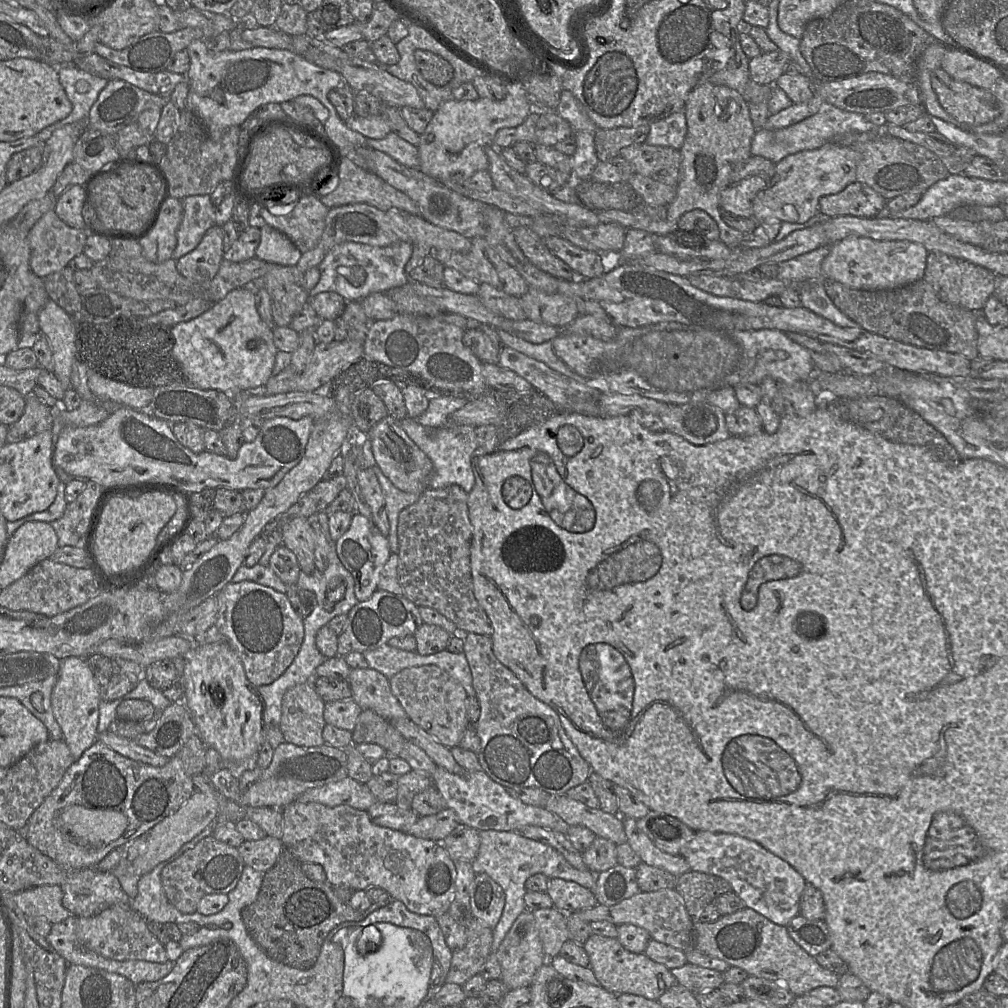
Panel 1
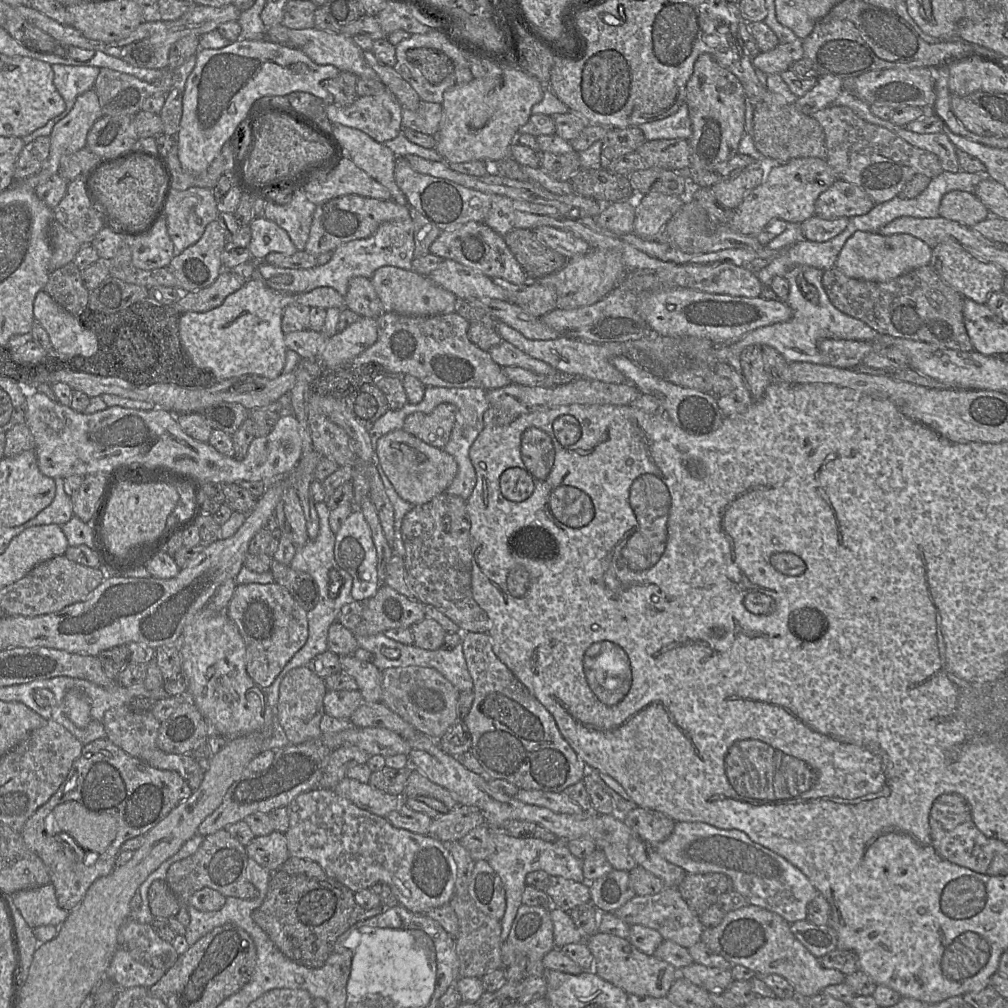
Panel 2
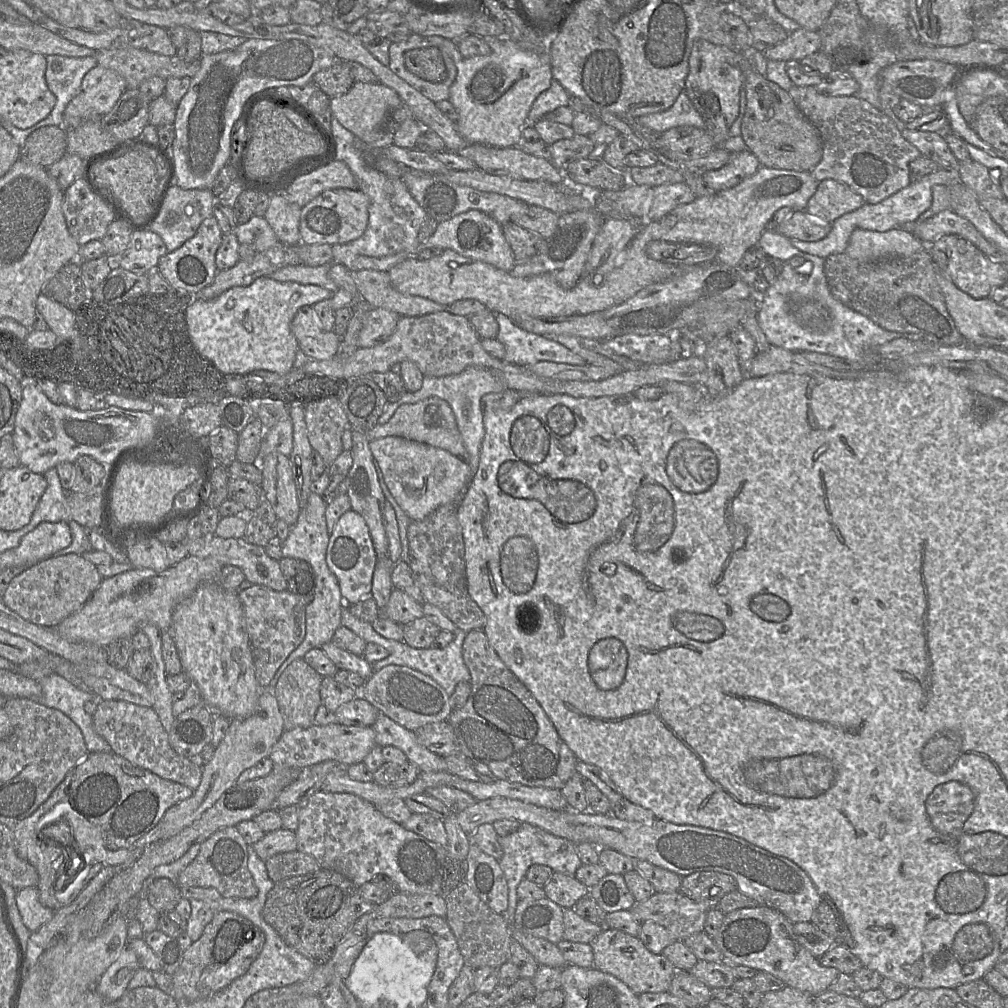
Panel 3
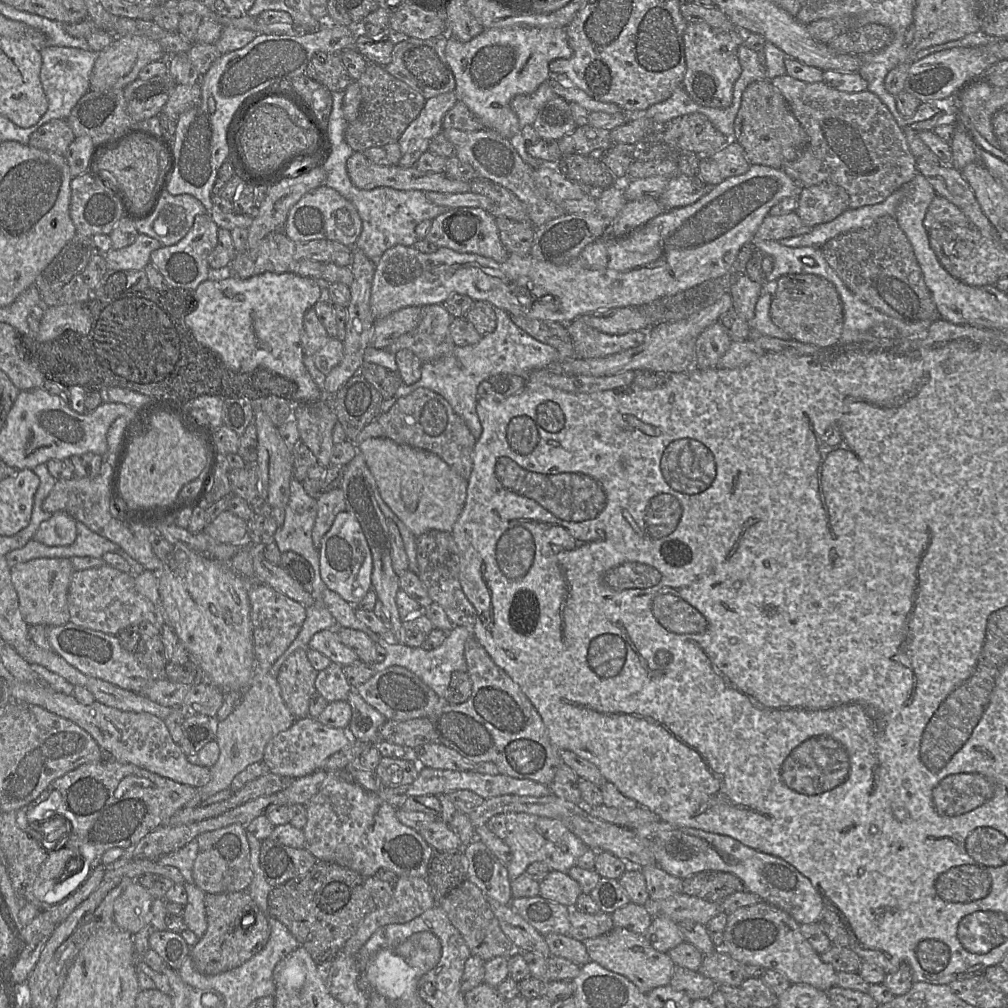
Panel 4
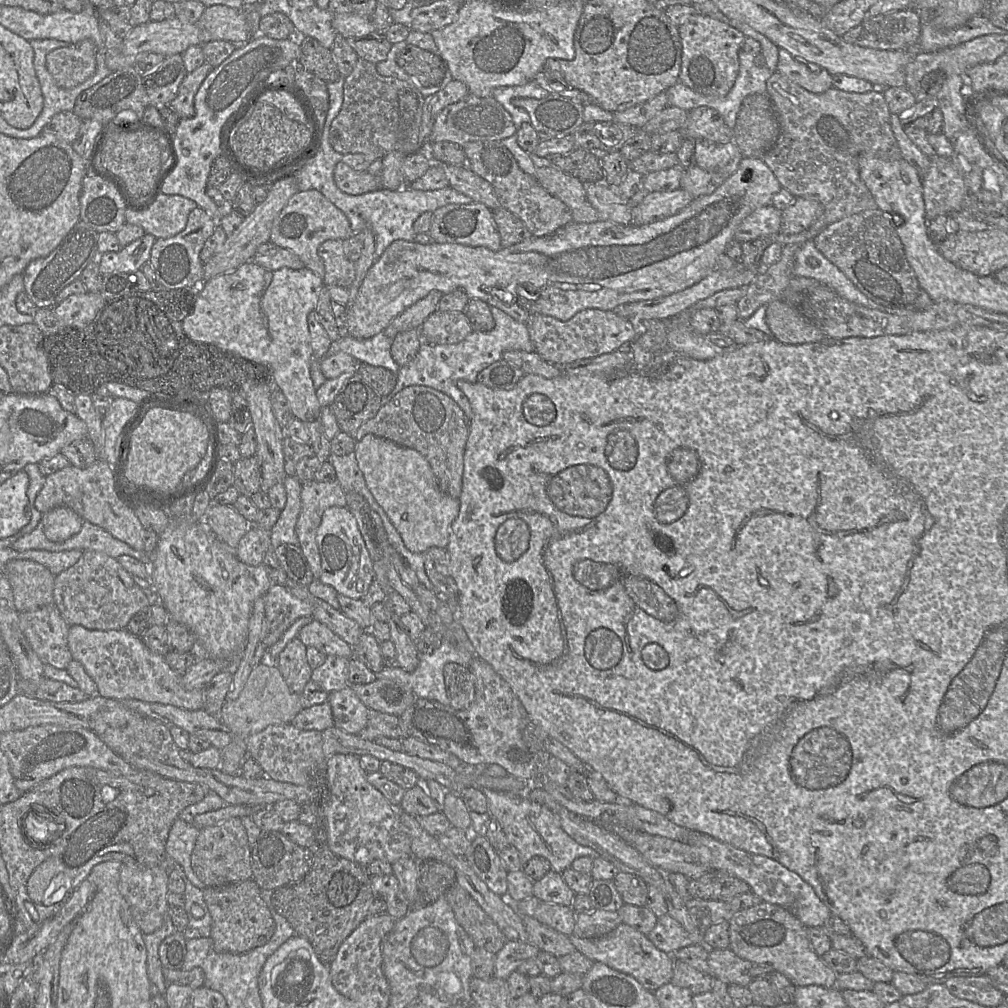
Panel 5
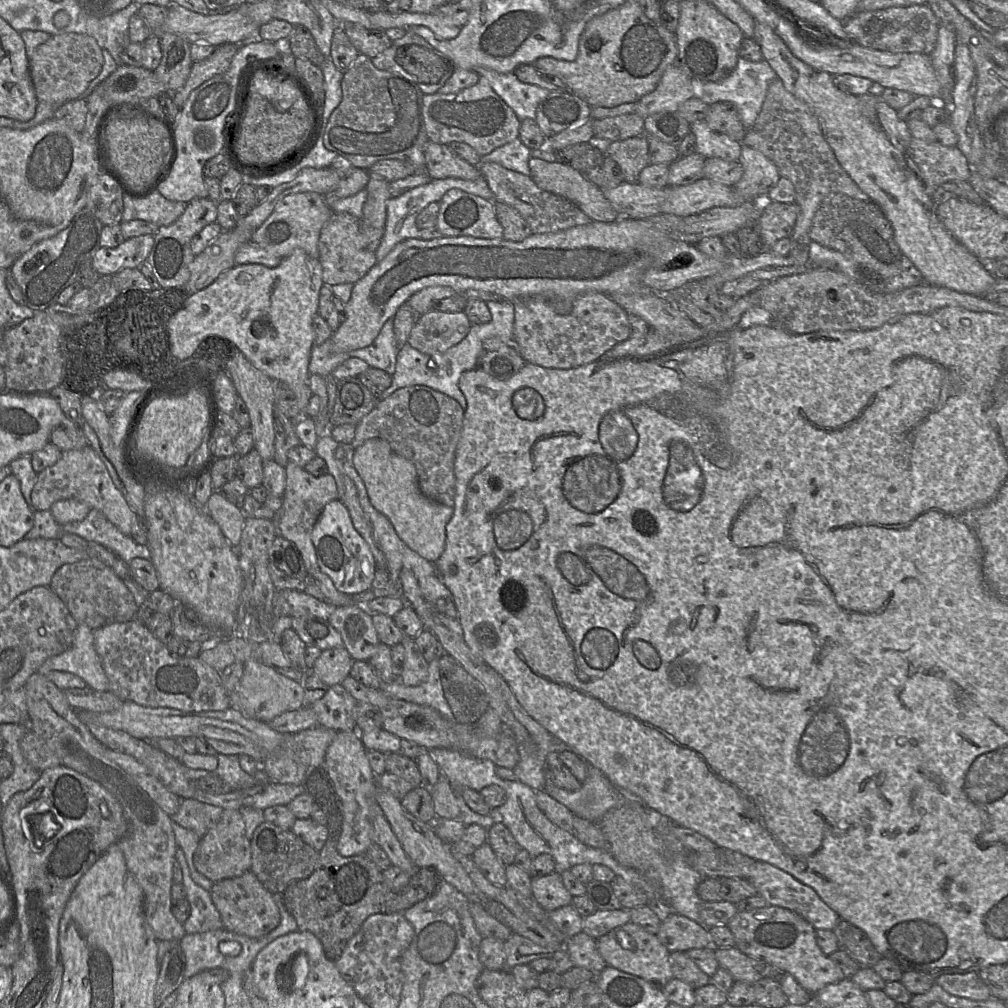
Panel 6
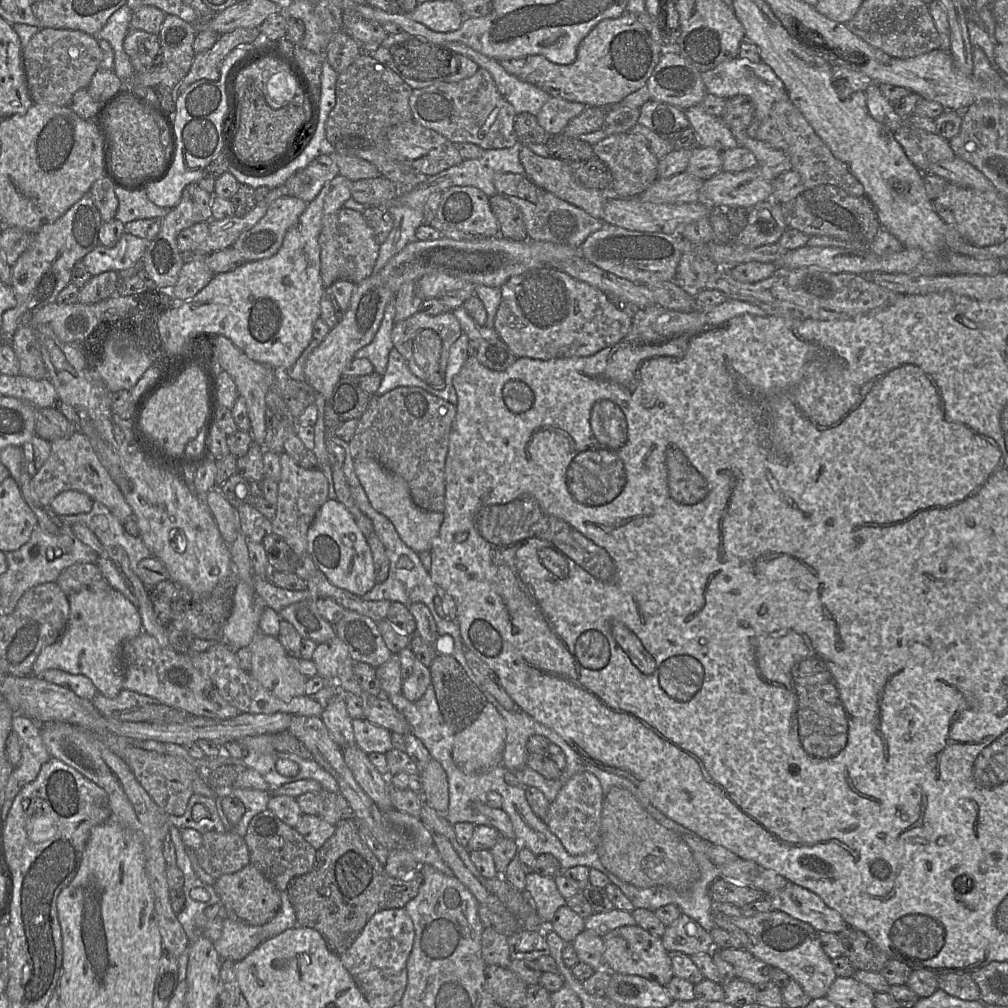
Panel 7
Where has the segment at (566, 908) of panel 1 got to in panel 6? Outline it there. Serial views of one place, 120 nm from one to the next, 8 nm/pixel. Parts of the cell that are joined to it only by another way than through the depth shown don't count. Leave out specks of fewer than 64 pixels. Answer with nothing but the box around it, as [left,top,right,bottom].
[531,871,573,912]

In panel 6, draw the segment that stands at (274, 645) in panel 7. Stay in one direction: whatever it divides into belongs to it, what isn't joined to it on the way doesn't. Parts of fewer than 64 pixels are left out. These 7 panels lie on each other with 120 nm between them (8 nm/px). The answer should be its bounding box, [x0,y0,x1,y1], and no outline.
[229,660,306,723]

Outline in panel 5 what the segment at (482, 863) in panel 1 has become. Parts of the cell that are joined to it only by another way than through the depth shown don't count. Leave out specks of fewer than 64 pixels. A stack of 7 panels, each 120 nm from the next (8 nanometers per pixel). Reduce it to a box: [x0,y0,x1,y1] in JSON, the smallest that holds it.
[481,789,600,873]

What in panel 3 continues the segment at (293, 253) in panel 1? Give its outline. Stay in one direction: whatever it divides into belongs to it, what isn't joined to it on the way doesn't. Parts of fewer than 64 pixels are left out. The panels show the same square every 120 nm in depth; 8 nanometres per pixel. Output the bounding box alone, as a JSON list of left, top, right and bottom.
[233,214,280,252]

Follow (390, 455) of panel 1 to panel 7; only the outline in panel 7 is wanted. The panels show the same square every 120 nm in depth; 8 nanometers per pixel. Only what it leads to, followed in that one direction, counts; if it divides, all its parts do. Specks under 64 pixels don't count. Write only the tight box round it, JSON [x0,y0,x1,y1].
[354,459,443,553]

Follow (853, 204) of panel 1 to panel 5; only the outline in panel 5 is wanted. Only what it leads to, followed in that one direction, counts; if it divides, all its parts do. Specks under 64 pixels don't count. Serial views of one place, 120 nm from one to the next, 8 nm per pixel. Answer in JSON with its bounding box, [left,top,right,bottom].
[779,197,822,235]

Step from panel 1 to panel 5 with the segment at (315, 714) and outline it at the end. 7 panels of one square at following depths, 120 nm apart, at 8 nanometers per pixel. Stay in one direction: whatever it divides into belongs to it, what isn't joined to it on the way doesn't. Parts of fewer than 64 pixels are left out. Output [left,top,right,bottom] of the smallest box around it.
[277,637,313,695]

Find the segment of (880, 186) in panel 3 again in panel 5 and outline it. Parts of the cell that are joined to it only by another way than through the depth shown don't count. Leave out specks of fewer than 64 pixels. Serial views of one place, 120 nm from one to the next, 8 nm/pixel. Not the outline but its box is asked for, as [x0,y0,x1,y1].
[762,71,902,239]

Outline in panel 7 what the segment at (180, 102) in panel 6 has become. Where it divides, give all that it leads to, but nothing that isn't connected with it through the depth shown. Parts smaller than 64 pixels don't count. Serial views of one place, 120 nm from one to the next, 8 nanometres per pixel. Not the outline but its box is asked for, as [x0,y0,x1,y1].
[172,27,260,101]

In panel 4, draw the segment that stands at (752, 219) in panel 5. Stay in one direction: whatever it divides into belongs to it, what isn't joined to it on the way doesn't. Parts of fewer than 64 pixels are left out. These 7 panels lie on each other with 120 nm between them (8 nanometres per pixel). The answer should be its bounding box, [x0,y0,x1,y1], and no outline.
[754,211,811,241]

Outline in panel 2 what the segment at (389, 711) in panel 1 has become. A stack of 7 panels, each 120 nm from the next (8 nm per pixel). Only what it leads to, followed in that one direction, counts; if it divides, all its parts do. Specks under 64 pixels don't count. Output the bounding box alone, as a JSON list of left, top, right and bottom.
[339,655,382,702]

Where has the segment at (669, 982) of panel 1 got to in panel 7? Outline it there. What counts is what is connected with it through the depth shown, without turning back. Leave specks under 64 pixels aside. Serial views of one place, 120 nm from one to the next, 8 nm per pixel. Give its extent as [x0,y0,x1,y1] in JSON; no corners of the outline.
[602,924,674,987]

